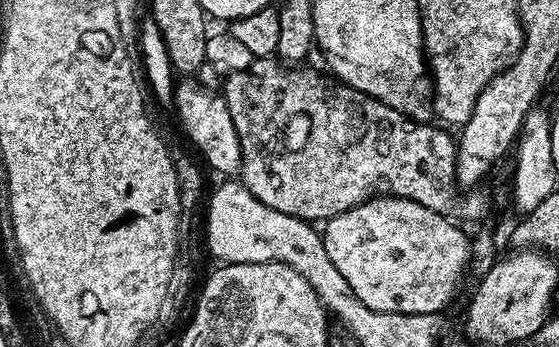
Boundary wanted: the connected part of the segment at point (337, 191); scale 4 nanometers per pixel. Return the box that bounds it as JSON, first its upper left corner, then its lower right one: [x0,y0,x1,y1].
[223,58,489,221]

